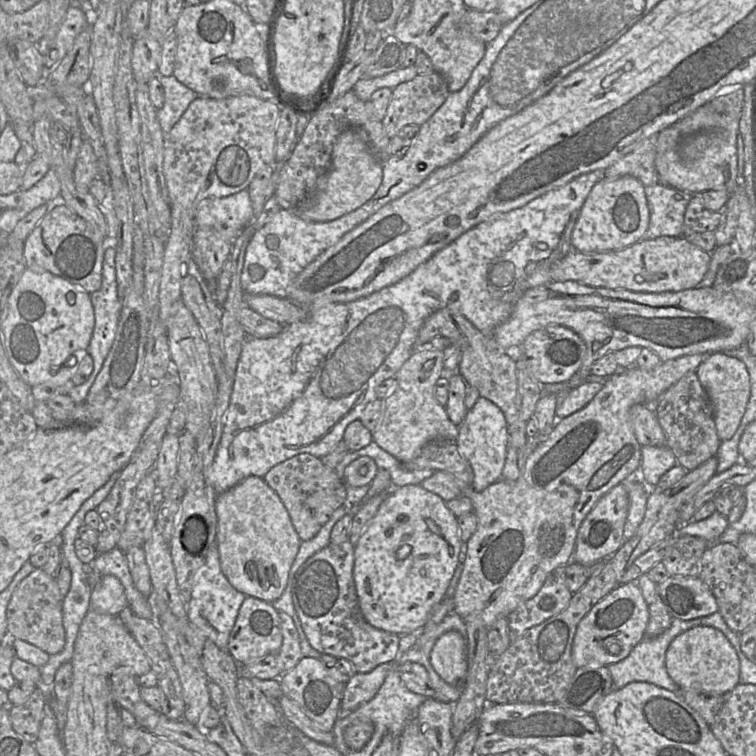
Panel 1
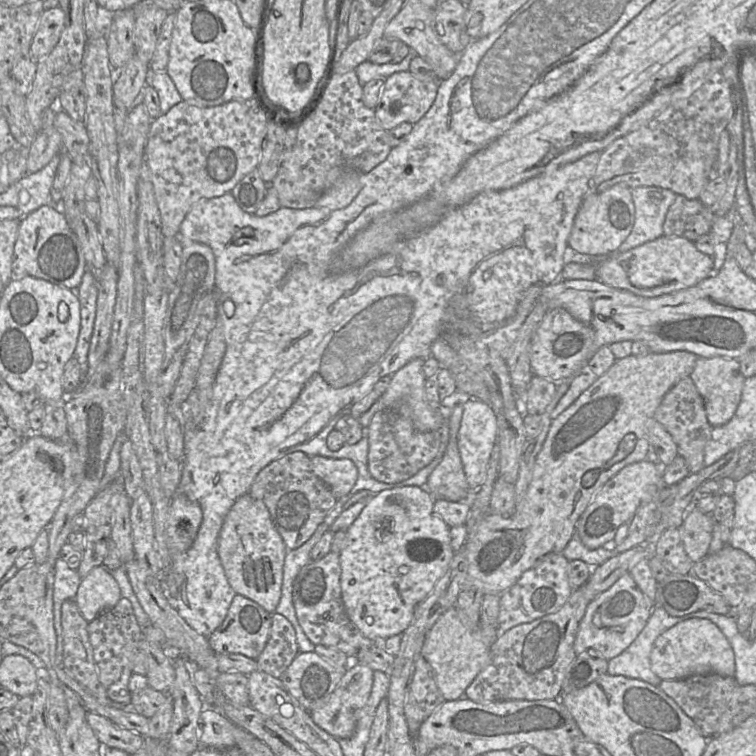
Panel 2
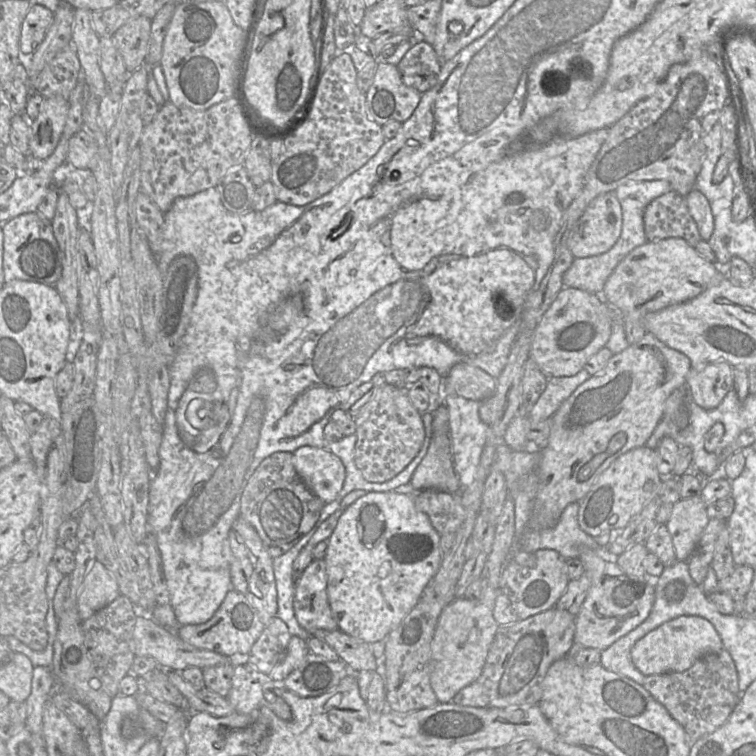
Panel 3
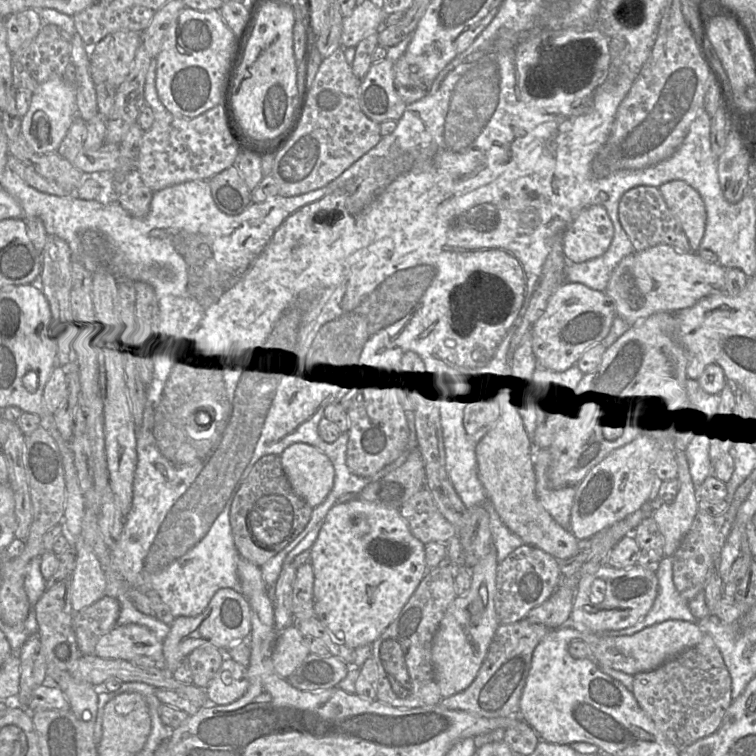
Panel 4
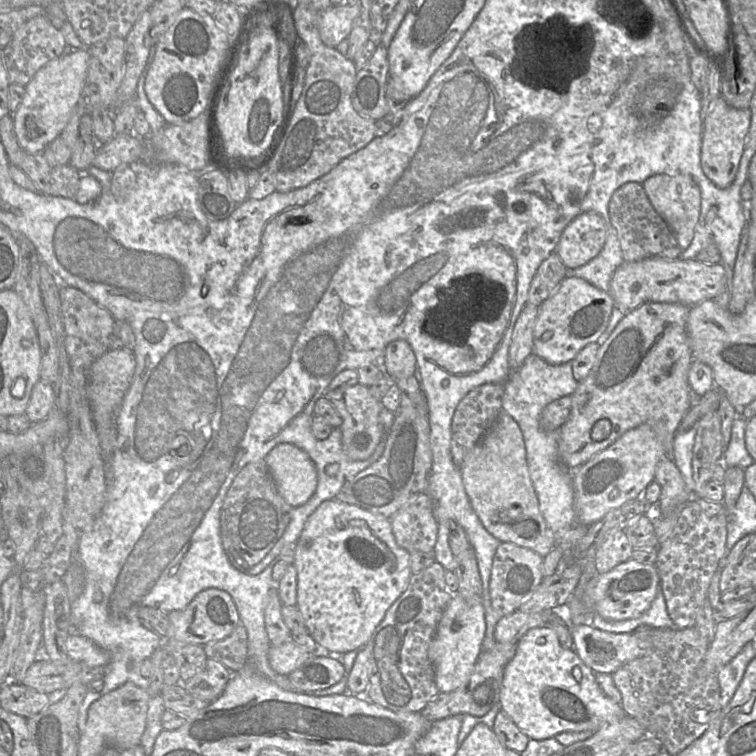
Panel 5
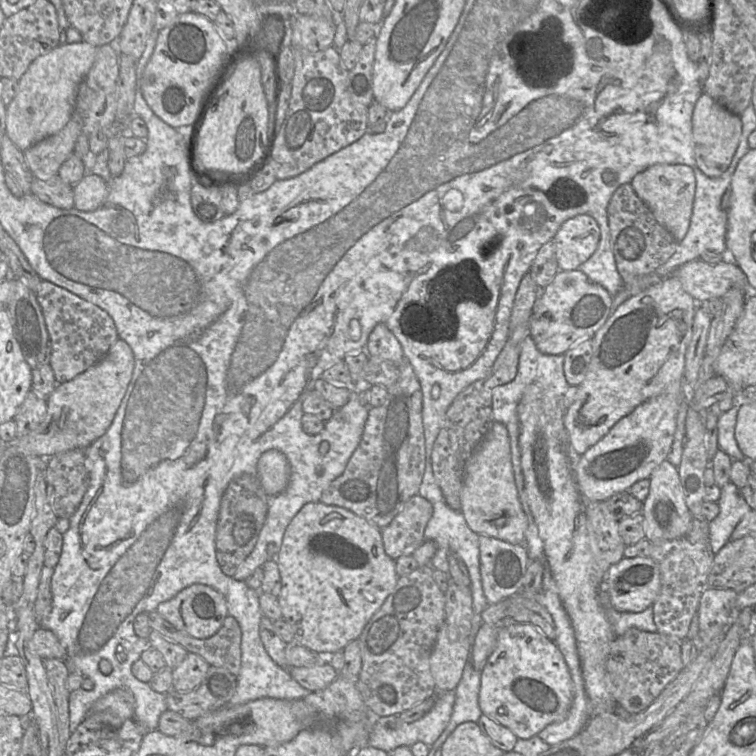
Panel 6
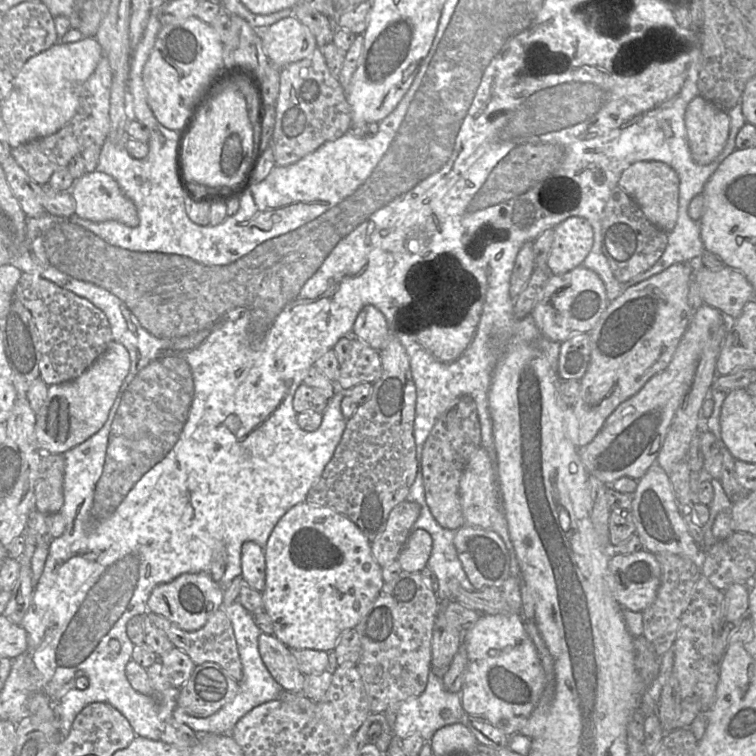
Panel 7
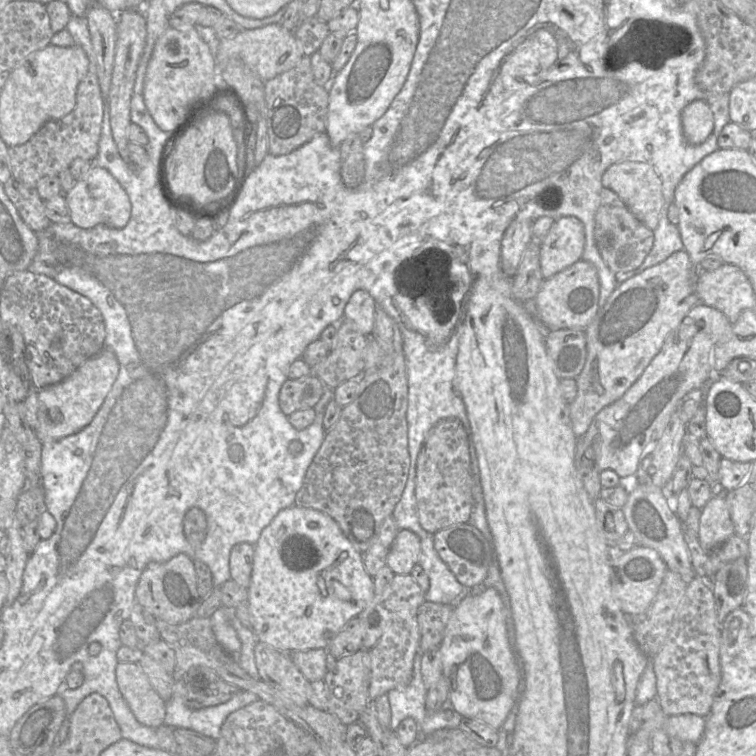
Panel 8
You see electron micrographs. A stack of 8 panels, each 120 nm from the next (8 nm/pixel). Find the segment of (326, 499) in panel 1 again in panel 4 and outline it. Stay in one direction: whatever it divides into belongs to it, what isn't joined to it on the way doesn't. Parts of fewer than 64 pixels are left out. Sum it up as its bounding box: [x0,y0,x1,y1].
[229,456,313,566]

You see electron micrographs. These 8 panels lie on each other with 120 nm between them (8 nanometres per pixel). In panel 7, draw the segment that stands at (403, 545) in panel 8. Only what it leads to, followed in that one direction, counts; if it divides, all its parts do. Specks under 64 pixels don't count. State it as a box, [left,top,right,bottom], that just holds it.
[397,529,432,572]

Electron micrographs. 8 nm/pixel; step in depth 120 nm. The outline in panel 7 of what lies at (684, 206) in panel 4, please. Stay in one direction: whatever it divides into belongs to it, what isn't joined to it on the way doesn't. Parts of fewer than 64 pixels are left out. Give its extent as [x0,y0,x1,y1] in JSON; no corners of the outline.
[618,161,679,233]

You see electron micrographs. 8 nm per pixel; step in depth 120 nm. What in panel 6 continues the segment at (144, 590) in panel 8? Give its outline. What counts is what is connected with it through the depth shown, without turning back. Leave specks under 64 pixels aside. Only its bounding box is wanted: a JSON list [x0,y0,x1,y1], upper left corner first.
[156,584,228,639]

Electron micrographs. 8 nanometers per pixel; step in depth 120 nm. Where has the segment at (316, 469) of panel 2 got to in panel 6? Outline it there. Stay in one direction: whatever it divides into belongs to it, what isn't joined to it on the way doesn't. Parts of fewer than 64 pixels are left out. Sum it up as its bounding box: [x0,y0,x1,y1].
[257,449,290,496]

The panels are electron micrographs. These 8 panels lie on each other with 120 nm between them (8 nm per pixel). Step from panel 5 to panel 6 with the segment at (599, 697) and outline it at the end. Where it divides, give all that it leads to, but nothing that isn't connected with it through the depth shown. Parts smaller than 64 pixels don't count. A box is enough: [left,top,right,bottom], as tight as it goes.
[478,621,572,739]

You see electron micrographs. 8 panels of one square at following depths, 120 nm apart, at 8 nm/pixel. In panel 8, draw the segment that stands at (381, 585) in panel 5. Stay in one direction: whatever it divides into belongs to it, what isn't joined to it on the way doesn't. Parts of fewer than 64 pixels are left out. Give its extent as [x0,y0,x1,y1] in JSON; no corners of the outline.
[247,506,375,652]

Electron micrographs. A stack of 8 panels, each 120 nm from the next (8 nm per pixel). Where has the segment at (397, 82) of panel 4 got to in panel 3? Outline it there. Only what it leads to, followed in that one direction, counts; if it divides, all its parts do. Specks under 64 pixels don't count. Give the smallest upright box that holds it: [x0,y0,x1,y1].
[397,41,442,94]

